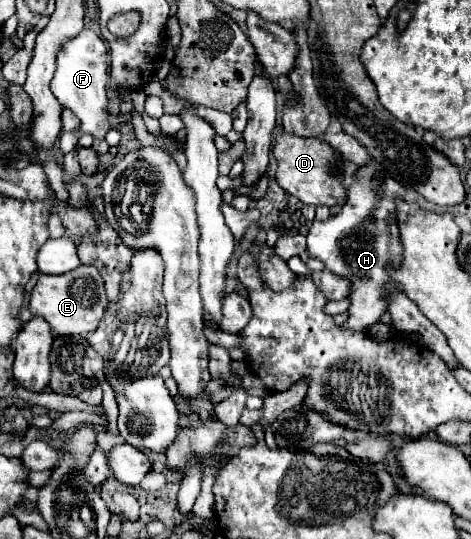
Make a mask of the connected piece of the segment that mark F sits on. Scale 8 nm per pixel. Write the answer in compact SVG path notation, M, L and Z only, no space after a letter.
M85 28L75 38L71 38L69 42L63 44L63 50L57 54L57 68L55 68L55 76L51 80L51 92L55 94L55 98L65 108L69 108L81 122L77 130L63 132L63 136L59 140L63 154L71 152L77 146L79 136L83 136L83 134L91 134L93 138L103 140L105 134L109 132L111 122L109 122L107 84L109 84L109 50L107 50L107 44L99 34Z

